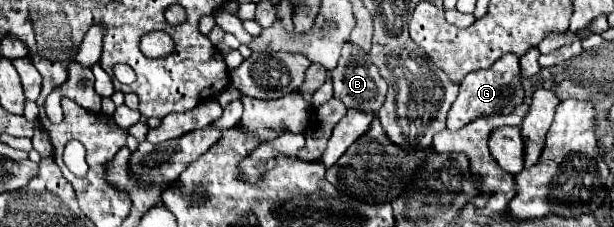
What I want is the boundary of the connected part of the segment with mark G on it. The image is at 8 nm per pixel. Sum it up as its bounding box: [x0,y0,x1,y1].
[447,54,523,130]

